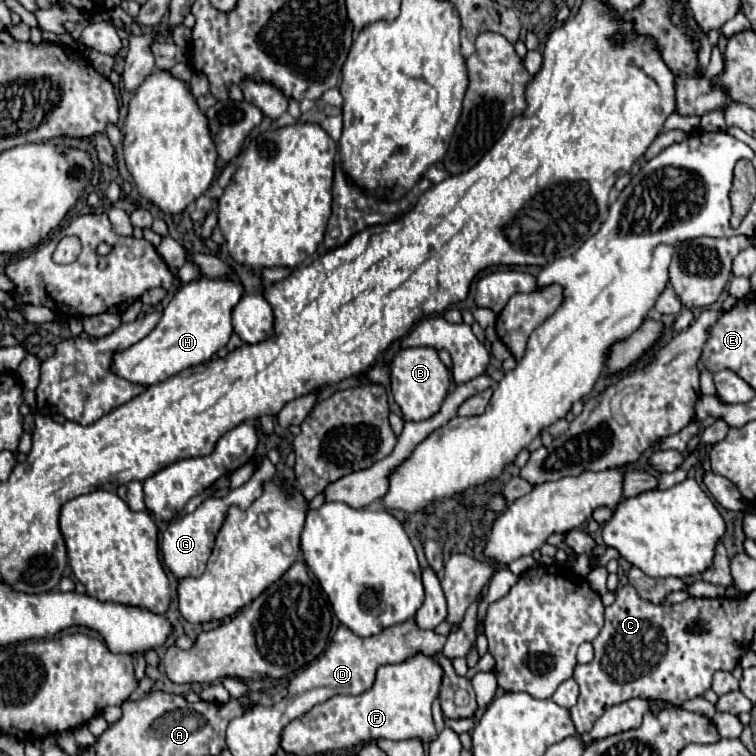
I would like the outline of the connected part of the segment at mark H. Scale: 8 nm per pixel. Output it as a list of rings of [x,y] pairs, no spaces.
[[[198,277],[186,285],[180,285],[170,303],[164,307],[158,325],[138,343],[112,355],[112,373],[130,383],[148,387],[162,383],[164,379],[174,377],[188,367],[210,361],[212,355],[224,347],[232,335],[230,315],[242,295],[242,285],[230,279]]]

